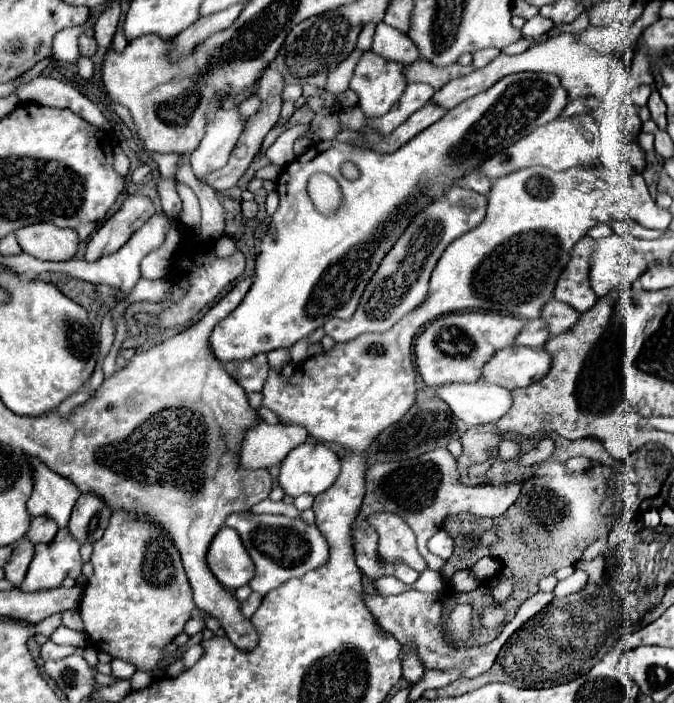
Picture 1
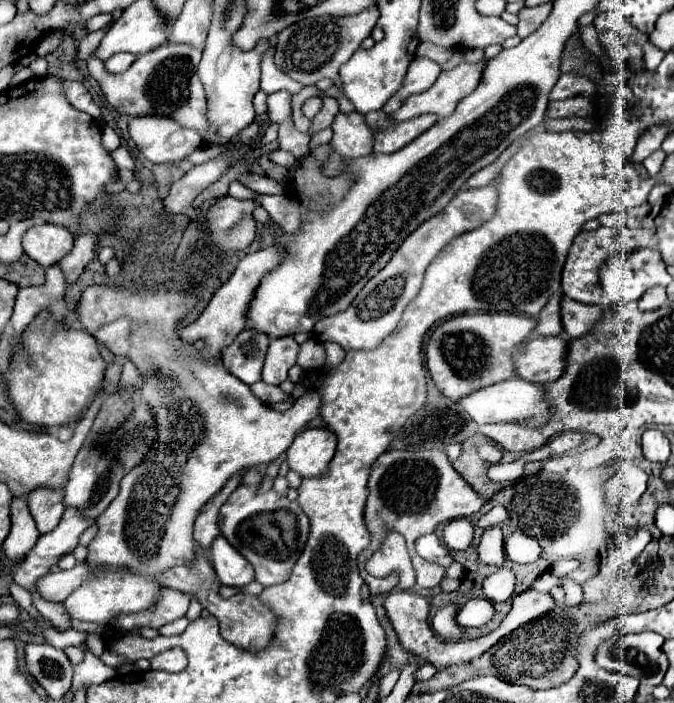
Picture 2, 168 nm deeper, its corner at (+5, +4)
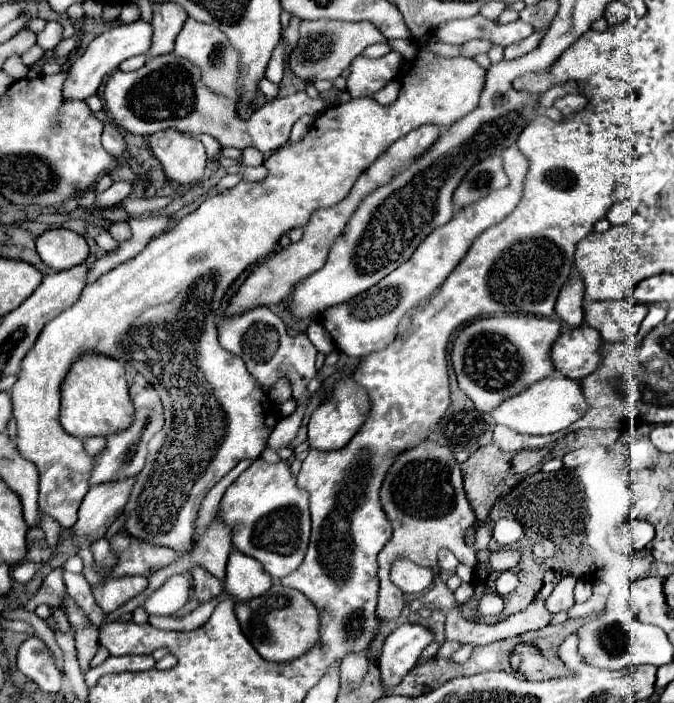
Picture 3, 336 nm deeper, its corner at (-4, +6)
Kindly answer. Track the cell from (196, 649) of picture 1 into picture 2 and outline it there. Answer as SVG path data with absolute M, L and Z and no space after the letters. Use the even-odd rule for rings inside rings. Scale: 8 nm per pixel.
M170 648L170 650L154 656L150 662L152 662L152 670L180 672L186 668L186 654L182 648Z

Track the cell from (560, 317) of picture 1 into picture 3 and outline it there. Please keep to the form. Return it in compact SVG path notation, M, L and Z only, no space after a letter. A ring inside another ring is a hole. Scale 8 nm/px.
M627 300L585 304L585 322L599 330L605 342L627 342L637 334L645 316L647 306L631 304Z

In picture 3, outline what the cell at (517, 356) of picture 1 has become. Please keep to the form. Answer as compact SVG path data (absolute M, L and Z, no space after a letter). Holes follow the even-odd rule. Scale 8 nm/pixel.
M583 324L583 328L563 332L557 338L551 350L551 358L563 376L583 380L601 364L601 346L601 334L595 328Z

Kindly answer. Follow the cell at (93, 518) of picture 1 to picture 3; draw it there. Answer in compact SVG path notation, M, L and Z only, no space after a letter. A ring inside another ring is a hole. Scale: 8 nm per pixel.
M137 374L133 378L133 384L129 388L131 392L131 400L135 404L135 422L119 434L107 436L107 448L103 454L99 454L95 458L95 468L91 472L91 486L93 484L101 484L101 482L113 482L113 480L121 480L125 476L135 476L143 470L145 458L147 458L147 444L149 440L163 428L165 424L165 416L163 416L163 404L159 400L159 394L155 392L155 388L141 376Z

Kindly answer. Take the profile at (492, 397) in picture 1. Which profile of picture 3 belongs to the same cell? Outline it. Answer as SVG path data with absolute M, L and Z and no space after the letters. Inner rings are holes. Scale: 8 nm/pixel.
M549 376L525 392L513 396L513 400L501 402L497 410L493 410L493 418L497 424L509 426L515 432L523 434L553 434L569 428L589 410L585 394L581 390L579 380L571 380L567 376Z

